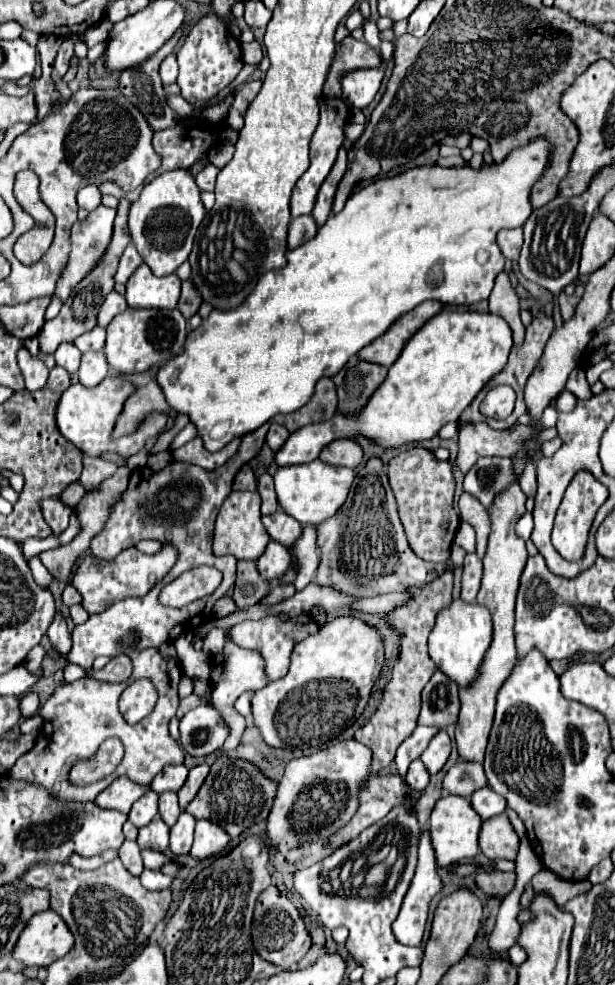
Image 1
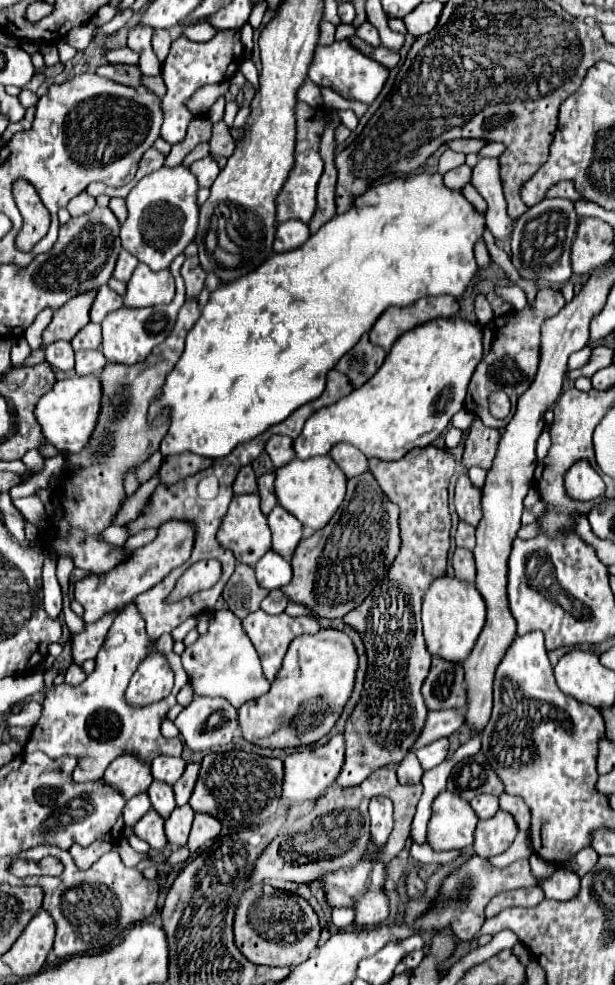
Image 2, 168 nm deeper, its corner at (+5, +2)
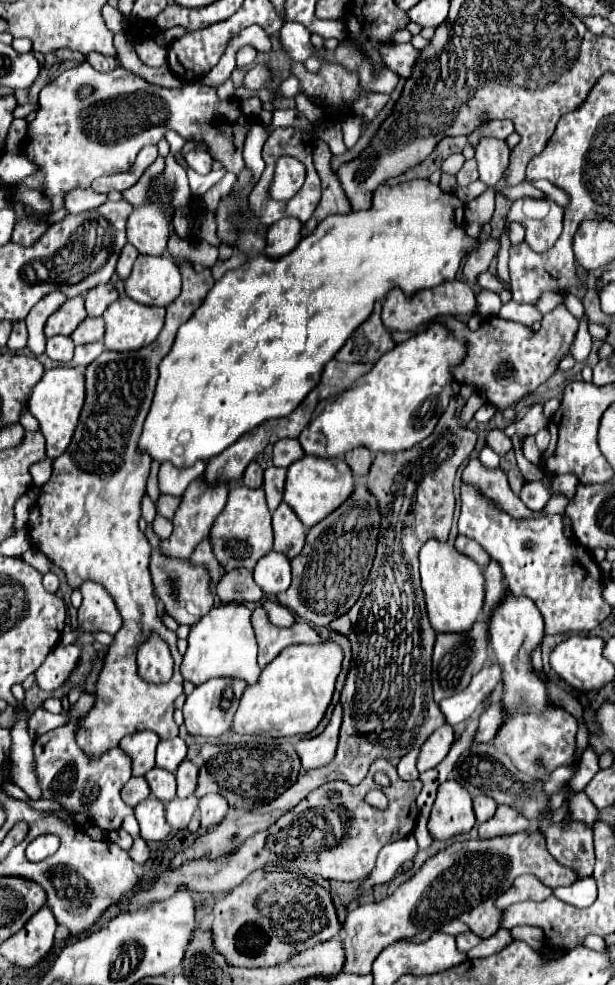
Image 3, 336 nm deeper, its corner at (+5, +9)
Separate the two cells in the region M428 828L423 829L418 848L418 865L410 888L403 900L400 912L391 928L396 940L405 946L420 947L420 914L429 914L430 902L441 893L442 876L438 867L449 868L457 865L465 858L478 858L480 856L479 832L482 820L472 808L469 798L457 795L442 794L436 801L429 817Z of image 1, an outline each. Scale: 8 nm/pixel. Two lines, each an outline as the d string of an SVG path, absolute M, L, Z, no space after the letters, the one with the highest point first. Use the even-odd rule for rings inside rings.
M442 794L442 797L436 801L429 819L429 836L440 868L454 867L465 858L474 859L480 856L478 840L483 821L472 808L469 798Z
M423 829L420 837L420 845L418 848L418 865L415 870L414 877L410 884L410 888L406 897L403 900L400 912L391 928L396 940L405 946L420 947L420 914L429 914L430 902L432 899L441 893L442 876L438 872L438 864L435 859L434 849L432 849L431 837L429 836L429 829Z

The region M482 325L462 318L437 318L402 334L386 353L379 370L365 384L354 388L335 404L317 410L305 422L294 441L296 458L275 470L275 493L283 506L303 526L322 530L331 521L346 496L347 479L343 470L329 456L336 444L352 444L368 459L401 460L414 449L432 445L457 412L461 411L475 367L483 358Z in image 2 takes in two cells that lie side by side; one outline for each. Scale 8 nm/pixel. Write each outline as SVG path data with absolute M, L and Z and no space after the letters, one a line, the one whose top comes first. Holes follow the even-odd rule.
M457 317L437 318L402 334L371 379L307 419L303 431L294 441L296 457L307 460L326 456L336 444L347 443L363 452L368 459L396 461L414 449L432 445L449 426L453 416L463 408L468 384L483 358L482 327Z
M329 455L307 460L296 457L286 466L277 468L275 475L278 505L288 510L303 526L311 526L313 530L322 530L327 526L346 496L348 478Z

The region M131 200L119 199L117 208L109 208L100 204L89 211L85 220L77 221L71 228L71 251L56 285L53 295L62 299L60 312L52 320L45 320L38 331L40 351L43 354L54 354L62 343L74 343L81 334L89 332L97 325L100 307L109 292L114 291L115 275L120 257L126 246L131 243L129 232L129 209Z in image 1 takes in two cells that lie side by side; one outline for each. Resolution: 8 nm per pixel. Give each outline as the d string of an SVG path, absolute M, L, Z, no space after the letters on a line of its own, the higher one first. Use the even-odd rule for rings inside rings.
M126 198L119 199L116 219L113 222L113 234L108 244L107 252L104 252L103 259L100 259L99 263L95 264L91 272L89 272L87 276L84 276L79 284L76 284L69 298L62 304L61 310L56 317L52 318L52 320L45 320L42 329L38 331L37 338L40 351L42 351L43 354L53 355L60 344L74 343L74 340L79 338L81 334L87 333L89 330L96 327L100 307L106 296L108 296L108 293L114 291L115 275L120 257L122 257L126 246L131 243L128 225L129 209L131 205L131 200Z
M100 204L94 210L89 211L85 220L77 221L72 225L70 234L71 251L69 251L68 263L65 265L64 273L61 273L60 281L58 281L58 285L56 285L56 289L53 292L53 295L59 296L63 303L69 298L76 284L79 284L80 280L83 280L84 276L91 272L95 264L99 263L100 259L103 259L104 252L107 252L107 247L113 234L113 222L116 219L116 215L117 208L109 208L104 204Z

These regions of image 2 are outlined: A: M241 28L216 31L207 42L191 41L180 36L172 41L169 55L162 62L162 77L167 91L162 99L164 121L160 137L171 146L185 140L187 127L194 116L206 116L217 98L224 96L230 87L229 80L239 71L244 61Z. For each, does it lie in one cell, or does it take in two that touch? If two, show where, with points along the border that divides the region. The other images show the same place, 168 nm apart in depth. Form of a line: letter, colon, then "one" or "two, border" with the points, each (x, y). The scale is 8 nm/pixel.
A: two, border (228, 82), (205, 84), (198, 88), (185, 102), (186, 109), (193, 116)

